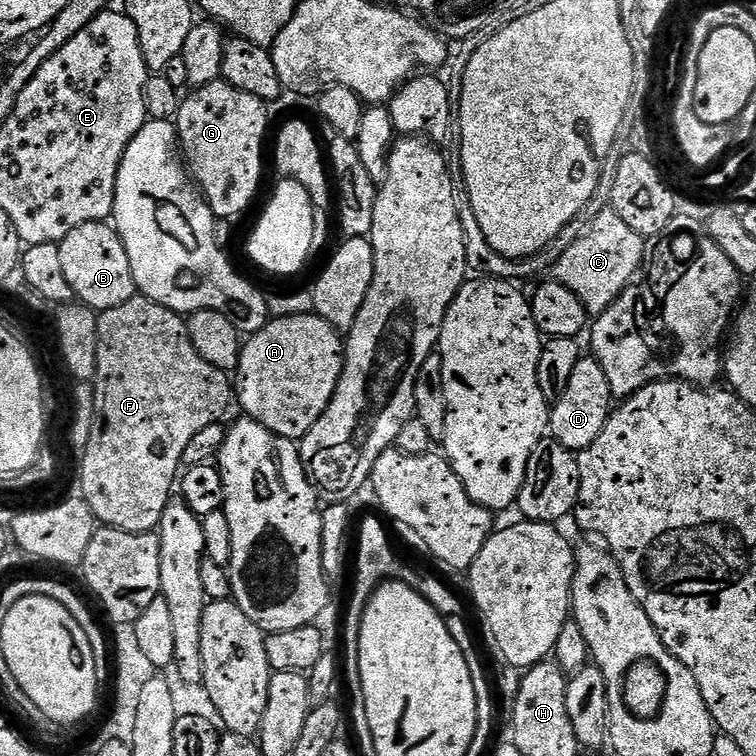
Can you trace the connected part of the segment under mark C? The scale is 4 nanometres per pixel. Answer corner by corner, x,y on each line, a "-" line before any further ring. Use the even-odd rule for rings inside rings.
609,210
598,214
598,218
594,218
594,222
588,225
582,238
578,238
578,242
574,242
574,246
570,246
570,250
566,250
566,254
562,254
562,258
558,258
556,265
550,269
550,276
551,279
574,290
589,314
599,314
605,312
624,293
624,287
637,279
645,260
645,237
640,236
638,230
630,230
630,226
626,226
626,222
622,222
622,218
618,218
616,212

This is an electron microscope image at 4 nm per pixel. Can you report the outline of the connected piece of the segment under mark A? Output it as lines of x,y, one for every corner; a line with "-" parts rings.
282,316
269,319
262,328
255,329
252,336
243,341
240,349
240,367
238,377
238,404
244,407
243,415
266,426
282,438
299,442
312,429
314,422
322,418
330,398
340,381
344,369
345,341
341,333
330,322
320,316

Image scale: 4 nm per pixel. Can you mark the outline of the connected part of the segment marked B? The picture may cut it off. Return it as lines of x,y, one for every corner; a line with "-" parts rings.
90,222
78,226
78,230
70,230
70,234
66,234
59,246
62,250
62,271
66,273
66,282
70,282
72,295
79,303
102,313
114,306
122,306
122,302
130,302
130,298
137,295
134,274
130,270
130,258
126,258
126,246
122,246
122,238
111,223

